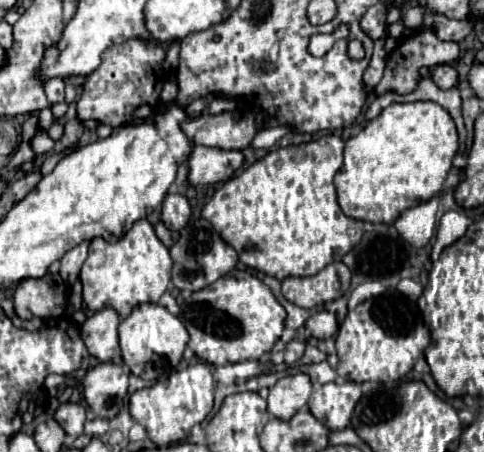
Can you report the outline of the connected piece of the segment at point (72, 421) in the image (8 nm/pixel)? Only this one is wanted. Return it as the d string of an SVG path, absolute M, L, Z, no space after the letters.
M61 404L55 412L57 422L61 422L61 428L69 436L83 434L83 424L87 420L87 410L83 404Z

